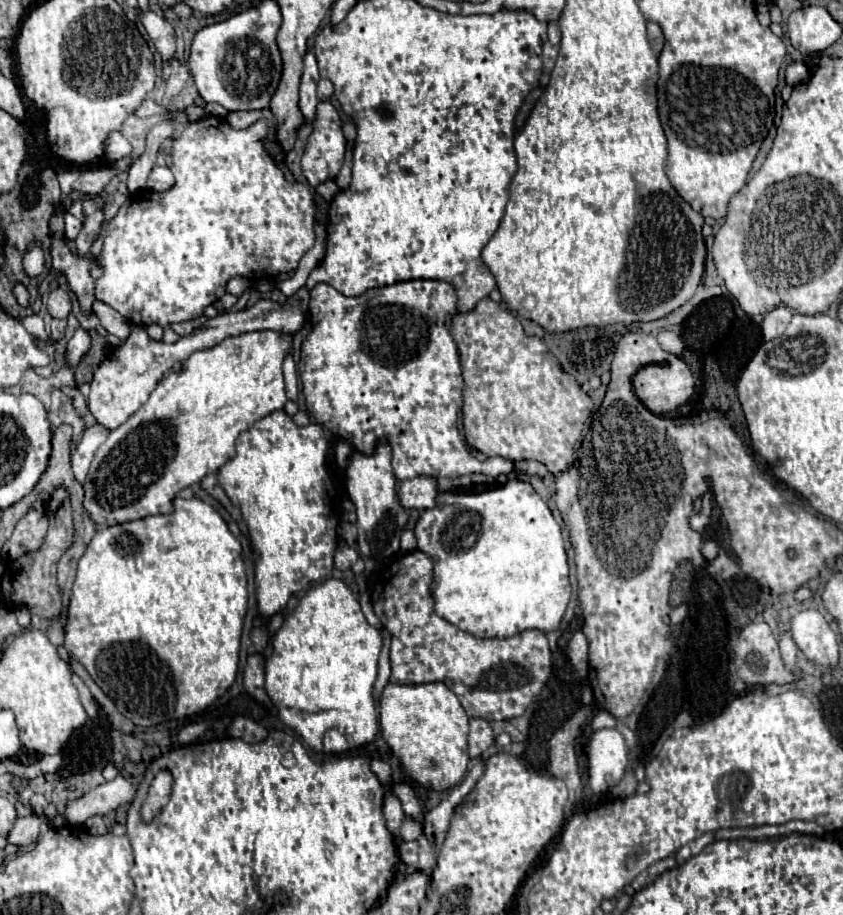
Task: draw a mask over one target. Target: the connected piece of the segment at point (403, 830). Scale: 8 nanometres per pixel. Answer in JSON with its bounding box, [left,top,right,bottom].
[400,818,423,841]

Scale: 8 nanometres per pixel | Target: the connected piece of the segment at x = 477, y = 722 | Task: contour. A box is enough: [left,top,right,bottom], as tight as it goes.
[468,717,494,759]

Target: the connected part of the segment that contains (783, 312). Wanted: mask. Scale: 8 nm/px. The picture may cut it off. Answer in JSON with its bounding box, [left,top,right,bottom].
[762,307,792,341]

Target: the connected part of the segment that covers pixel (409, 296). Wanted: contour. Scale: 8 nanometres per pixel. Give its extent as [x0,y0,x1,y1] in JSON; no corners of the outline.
[298,279,514,481]

